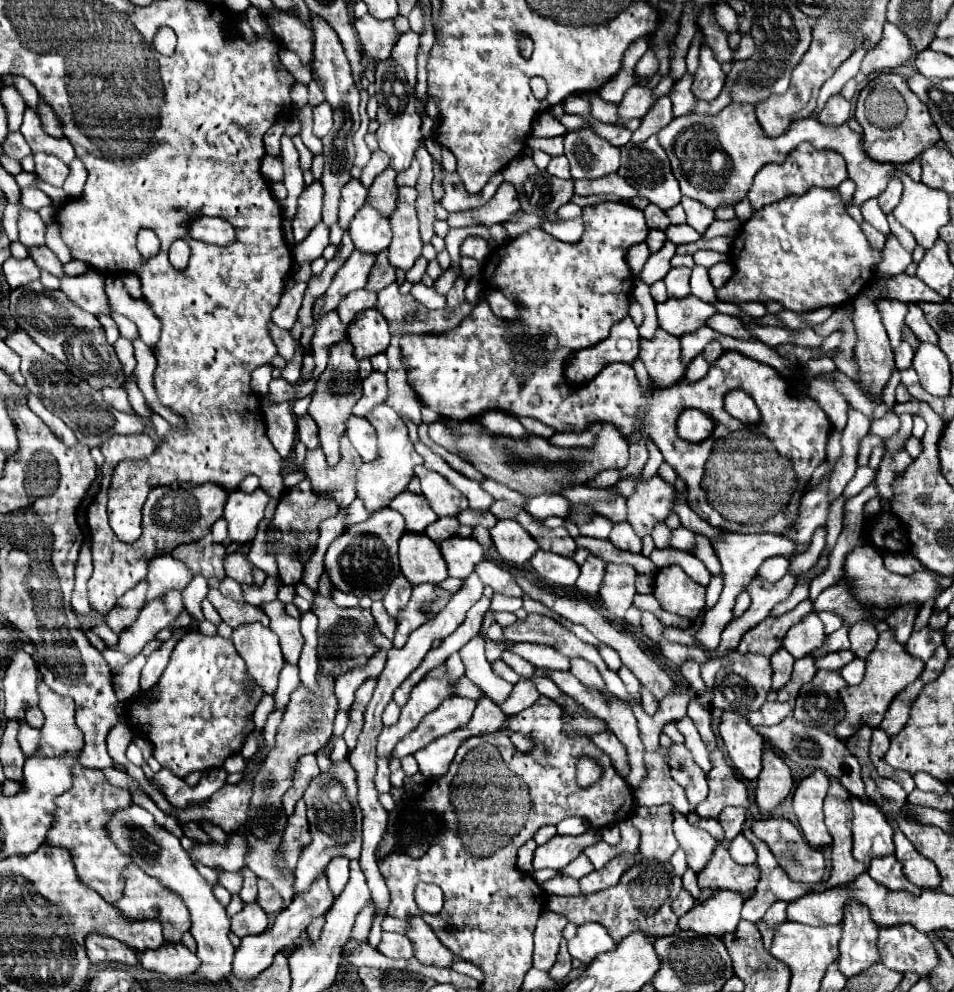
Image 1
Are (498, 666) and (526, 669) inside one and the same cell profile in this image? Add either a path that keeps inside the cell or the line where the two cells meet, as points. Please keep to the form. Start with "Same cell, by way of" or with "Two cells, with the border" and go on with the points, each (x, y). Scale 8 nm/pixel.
Two cells, with the border (501, 658), (503, 659), (503, 661), (508, 662), (516, 673), (518, 673), (520, 676), (523, 676), (526, 679)

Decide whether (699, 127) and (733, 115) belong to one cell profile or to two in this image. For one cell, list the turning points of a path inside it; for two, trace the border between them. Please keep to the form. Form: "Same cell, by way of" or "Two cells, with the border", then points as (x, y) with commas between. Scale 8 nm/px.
Same cell, by way of (718, 129)

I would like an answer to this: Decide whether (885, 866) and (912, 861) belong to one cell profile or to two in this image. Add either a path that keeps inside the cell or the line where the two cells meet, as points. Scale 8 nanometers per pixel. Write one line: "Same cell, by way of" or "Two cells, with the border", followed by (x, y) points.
Two cells, with the border (894, 854), (902, 863), (905, 877), (908, 877), (913, 885), (920, 887), (922, 890)

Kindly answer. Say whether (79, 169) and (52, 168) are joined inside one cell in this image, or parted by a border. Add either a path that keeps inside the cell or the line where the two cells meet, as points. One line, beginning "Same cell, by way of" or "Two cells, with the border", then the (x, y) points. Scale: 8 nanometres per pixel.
Two cells, with the border (60, 190), (63, 188), (64, 182), (67, 180), (67, 177), (70, 173), (70, 167), (68, 166), (68, 164)

